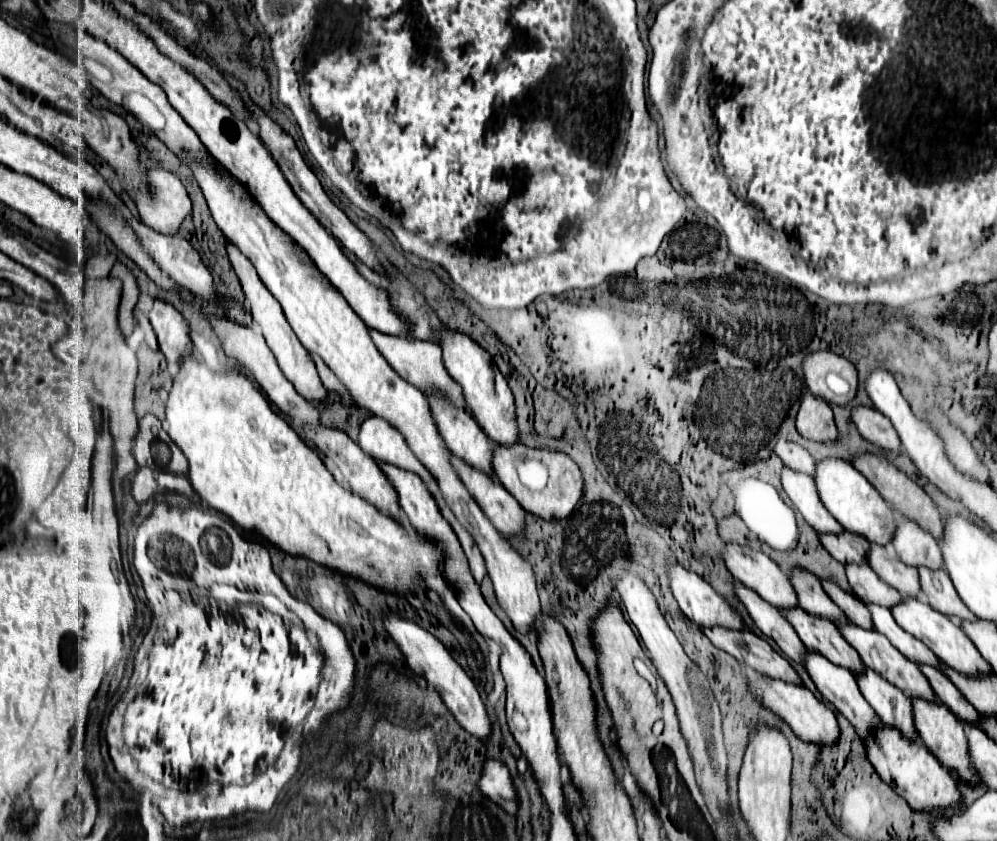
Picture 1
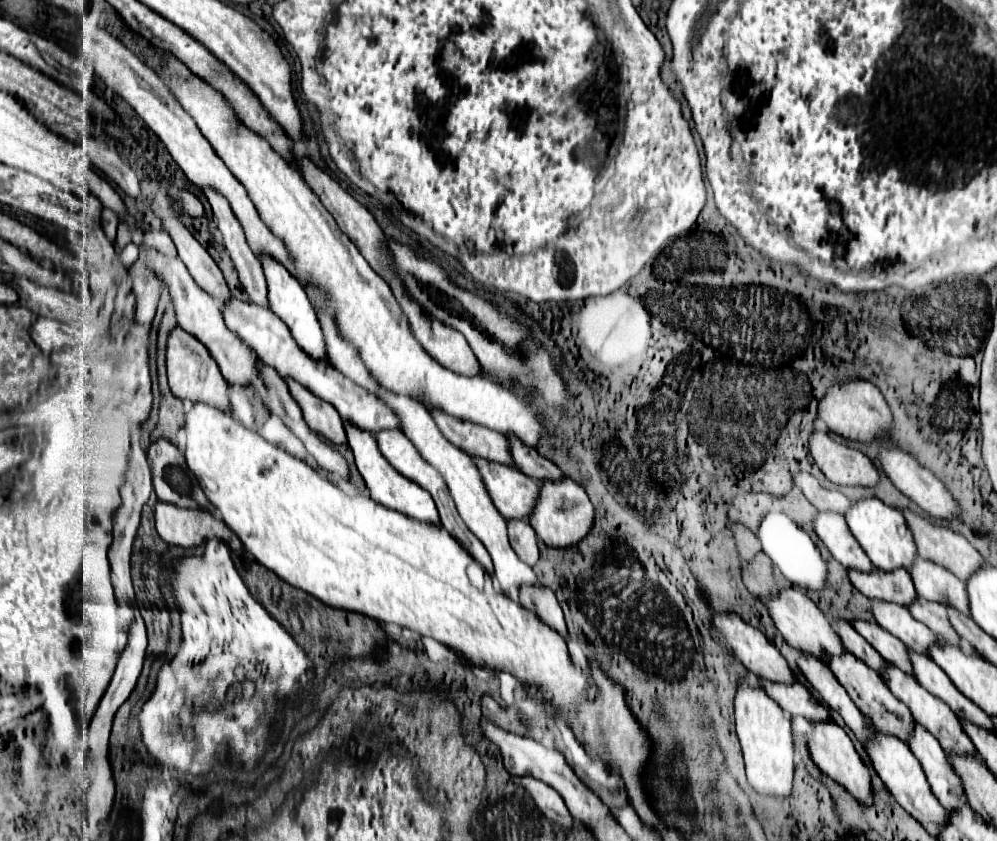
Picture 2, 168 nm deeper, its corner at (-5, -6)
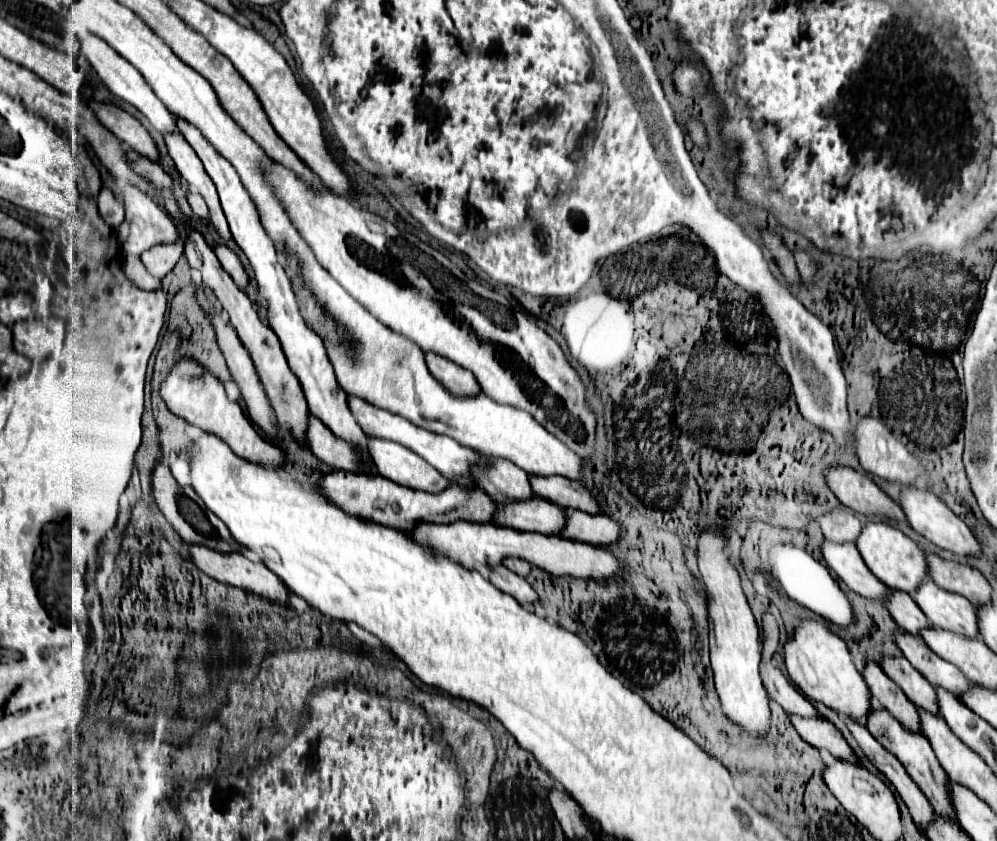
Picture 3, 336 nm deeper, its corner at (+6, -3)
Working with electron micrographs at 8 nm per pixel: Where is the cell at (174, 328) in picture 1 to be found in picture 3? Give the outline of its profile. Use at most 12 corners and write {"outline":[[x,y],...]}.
{"outline":[[179,358],[159,388],[167,408],[235,454],[283,464],[223,382]]}

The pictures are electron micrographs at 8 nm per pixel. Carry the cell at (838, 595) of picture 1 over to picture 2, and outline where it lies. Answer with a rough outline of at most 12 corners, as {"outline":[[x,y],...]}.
{"outline":[[852,625],[884,659],[910,675],[910,655],[902,641],[880,625]]}

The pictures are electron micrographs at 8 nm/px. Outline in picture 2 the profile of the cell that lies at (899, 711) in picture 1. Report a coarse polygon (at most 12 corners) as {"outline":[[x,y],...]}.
{"outline":[[914,725],[910,749],[948,811],[966,803],[962,781],[930,733]]}

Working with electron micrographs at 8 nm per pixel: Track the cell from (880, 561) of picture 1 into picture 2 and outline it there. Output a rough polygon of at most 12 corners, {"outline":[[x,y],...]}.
{"outline":[[918,597],[910,613],[946,643],[966,649],[940,603]]}

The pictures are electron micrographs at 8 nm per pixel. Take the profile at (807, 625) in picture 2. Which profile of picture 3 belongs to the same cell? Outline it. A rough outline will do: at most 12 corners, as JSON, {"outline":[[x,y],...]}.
{"outline":[[813,618],[785,642],[787,672],[839,716],[871,692],[845,642]]}

